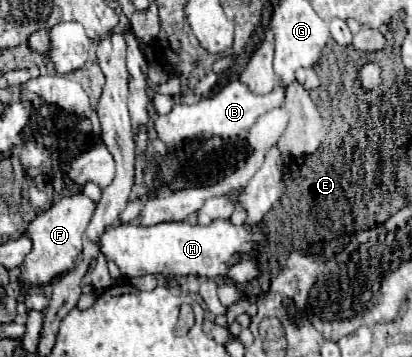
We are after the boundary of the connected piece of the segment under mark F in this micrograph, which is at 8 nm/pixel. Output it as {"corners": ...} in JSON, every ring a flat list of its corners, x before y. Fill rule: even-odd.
{"corners":[[75,194,75,196,53,202,53,206,47,212,39,214,27,228,27,236,33,242,33,248,19,266,21,268,19,282,27,286,45,286,53,278,73,270,77,256,81,254,83,234,87,230,87,224,93,212,95,212,93,200,89,200,83,194]]}

